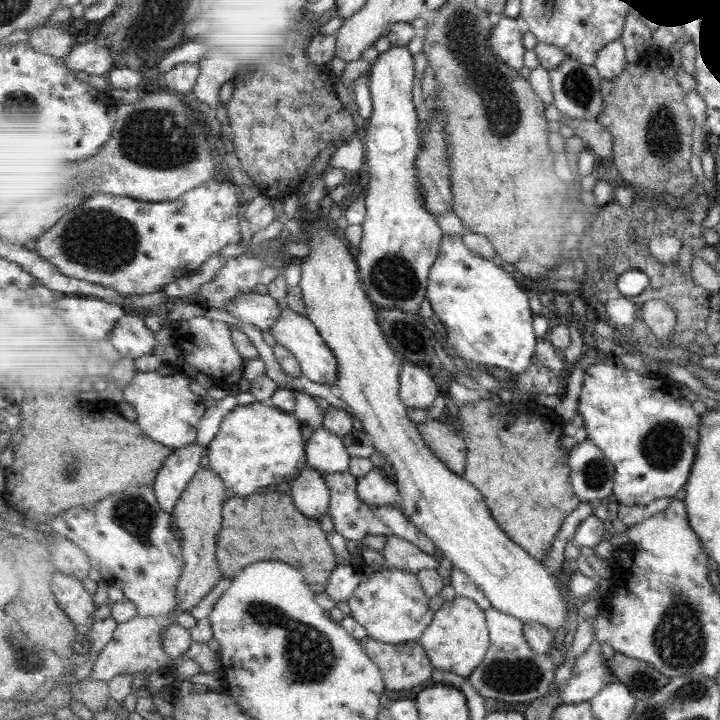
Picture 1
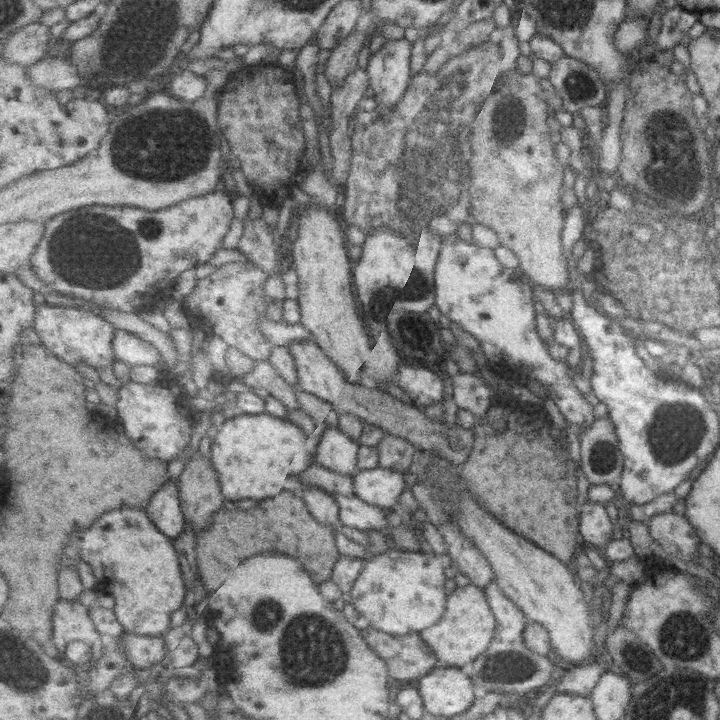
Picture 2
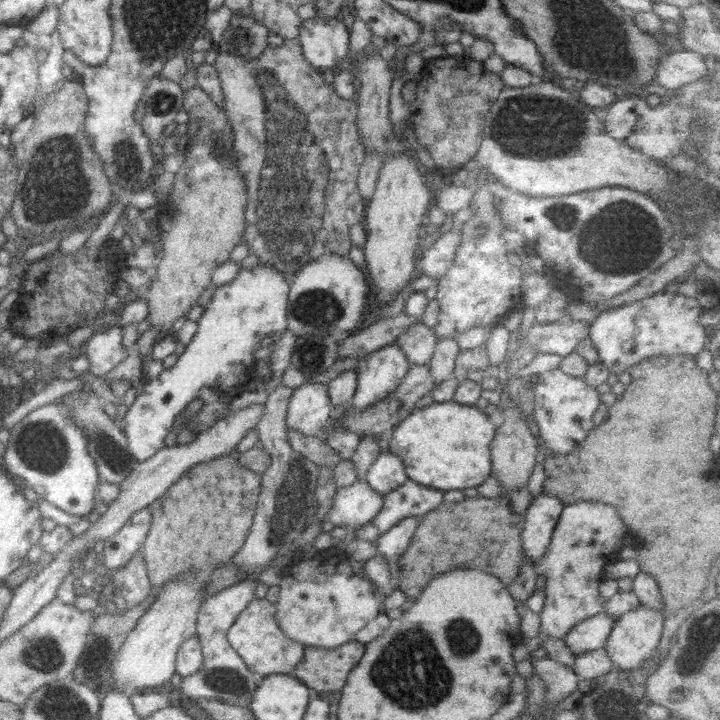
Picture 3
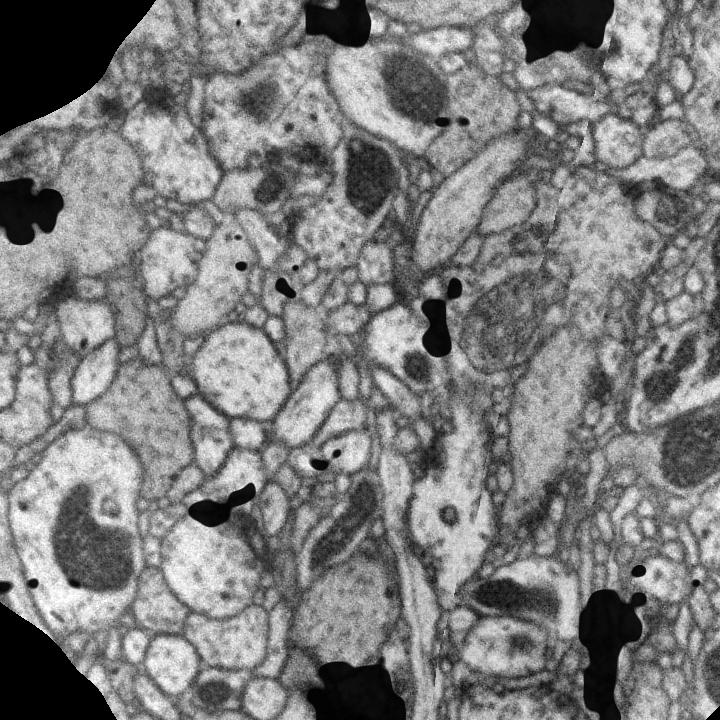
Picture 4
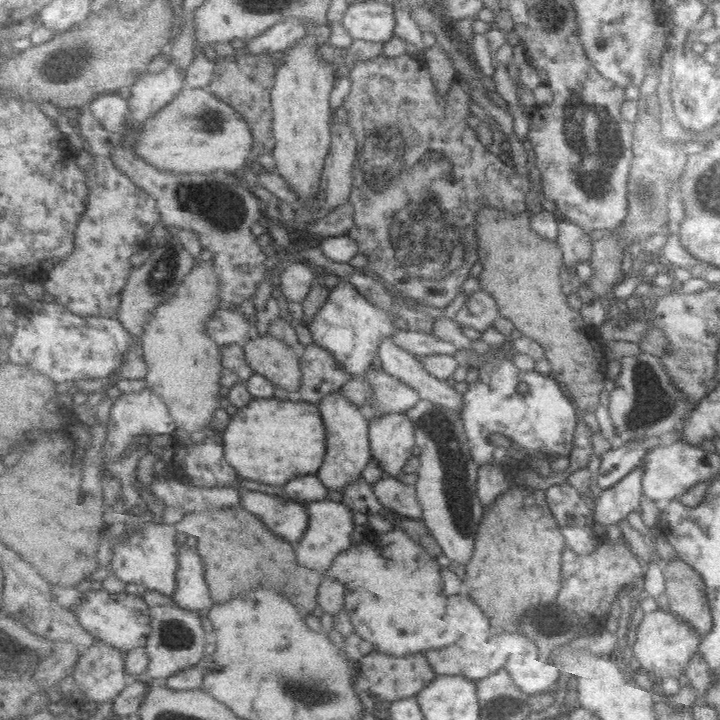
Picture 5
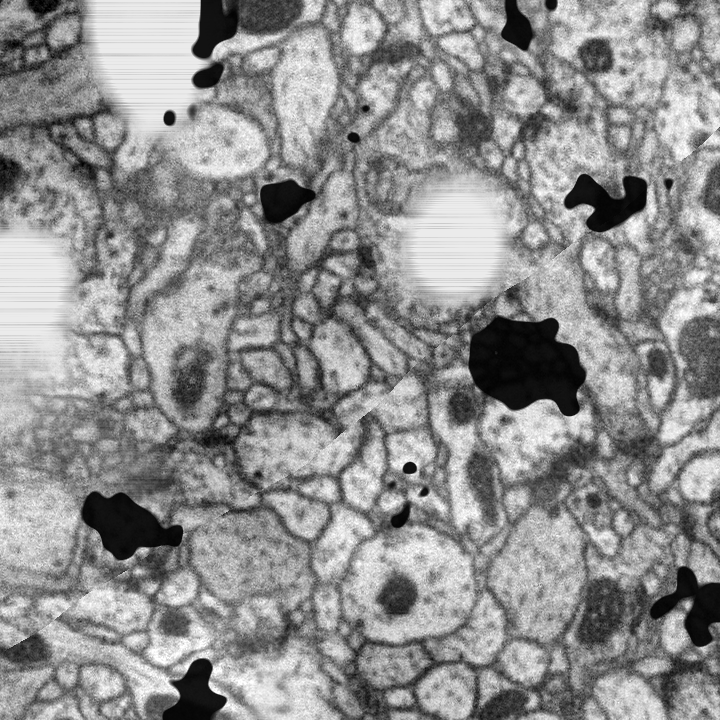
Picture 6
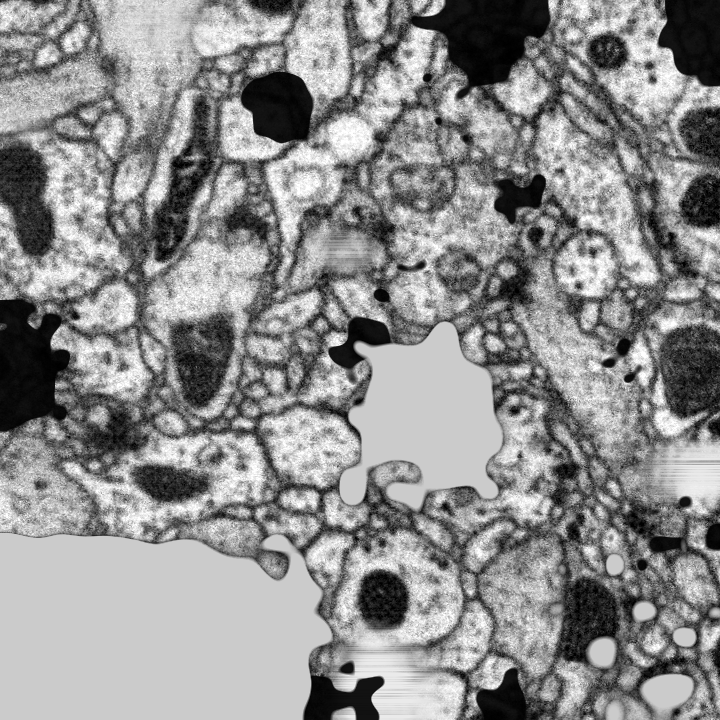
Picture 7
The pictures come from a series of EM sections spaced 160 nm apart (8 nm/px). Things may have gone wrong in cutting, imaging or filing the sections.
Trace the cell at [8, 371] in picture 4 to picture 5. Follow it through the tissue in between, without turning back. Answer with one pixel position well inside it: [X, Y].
[123, 620]

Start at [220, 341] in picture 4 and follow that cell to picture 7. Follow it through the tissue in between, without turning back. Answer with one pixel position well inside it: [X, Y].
[312, 448]

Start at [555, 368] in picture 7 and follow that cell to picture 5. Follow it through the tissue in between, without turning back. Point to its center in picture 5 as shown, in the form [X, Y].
[523, 271]

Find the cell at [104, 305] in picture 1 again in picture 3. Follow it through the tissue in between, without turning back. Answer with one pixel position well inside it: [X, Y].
[662, 324]

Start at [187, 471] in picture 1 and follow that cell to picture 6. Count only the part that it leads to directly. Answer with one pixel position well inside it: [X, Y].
[180, 590]

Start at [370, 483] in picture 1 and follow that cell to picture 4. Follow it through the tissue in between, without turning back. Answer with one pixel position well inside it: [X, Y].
[242, 476]

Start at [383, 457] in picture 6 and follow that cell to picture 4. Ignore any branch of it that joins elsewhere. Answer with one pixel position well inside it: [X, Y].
[308, 410]

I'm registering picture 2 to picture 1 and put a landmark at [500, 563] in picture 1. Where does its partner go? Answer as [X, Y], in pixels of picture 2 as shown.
[506, 552]

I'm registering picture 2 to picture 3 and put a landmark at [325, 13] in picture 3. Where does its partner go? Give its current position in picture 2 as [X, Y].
[388, 24]

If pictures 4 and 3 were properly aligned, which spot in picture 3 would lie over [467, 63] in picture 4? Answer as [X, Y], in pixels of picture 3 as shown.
[499, 67]

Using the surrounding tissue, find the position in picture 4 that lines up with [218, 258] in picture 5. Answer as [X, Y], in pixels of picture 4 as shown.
[336, 208]

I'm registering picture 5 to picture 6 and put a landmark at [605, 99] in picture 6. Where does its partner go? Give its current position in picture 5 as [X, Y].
[605, 87]

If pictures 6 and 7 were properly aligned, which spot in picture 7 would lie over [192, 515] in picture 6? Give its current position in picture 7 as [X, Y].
[204, 507]

